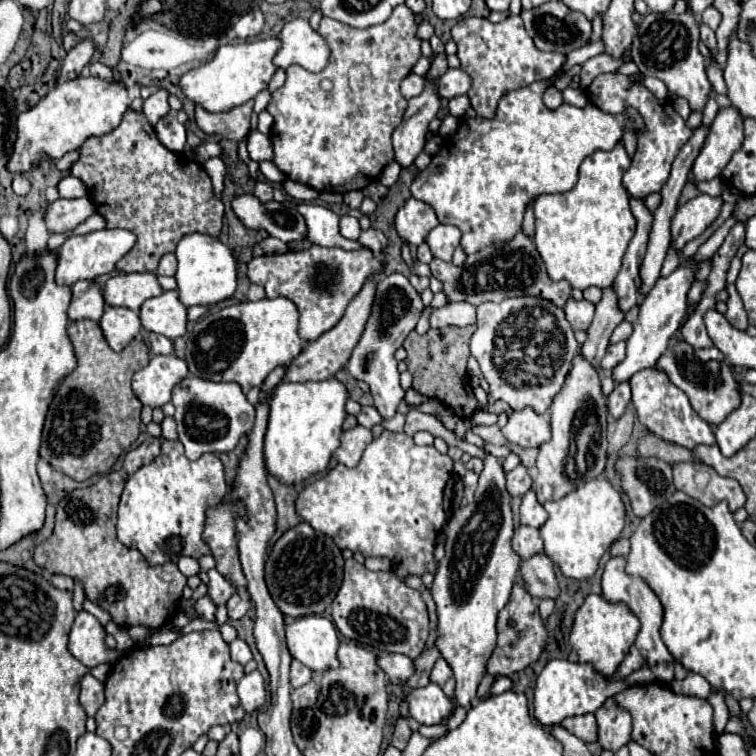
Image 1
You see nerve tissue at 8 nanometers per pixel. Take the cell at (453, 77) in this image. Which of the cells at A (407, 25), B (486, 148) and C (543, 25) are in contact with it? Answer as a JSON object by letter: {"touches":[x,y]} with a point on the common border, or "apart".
{"A":"apart","B":"apart","C":"apart"}

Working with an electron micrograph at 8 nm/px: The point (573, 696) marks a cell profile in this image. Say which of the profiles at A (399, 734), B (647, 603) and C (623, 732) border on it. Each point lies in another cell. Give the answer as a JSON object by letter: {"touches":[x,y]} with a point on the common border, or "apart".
{"A":"apart","B":{"touches":[651,672]},"C":{"touches":[602,704]}}

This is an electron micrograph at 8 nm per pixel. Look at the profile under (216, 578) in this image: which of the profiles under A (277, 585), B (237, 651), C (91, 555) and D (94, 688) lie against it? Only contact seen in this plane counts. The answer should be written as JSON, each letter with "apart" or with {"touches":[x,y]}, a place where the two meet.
{"A":"apart","B":"apart","C":"apart","D":"apart"}

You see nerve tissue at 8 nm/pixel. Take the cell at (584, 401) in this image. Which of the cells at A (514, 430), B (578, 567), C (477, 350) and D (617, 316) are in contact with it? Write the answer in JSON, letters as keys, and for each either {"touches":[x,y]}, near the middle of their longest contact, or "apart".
{"A":{"touches":[550,431]},"B":{"touches":[571,491]},"C":{"touches":[563,381]},"D":{"touches":[588,361]}}

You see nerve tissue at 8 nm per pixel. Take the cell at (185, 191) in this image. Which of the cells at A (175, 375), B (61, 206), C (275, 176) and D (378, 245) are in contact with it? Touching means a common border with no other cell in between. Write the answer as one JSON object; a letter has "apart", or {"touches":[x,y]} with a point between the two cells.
{"A":"apart","B":{"touches":[92,202]},"C":"apart","D":"apart"}

